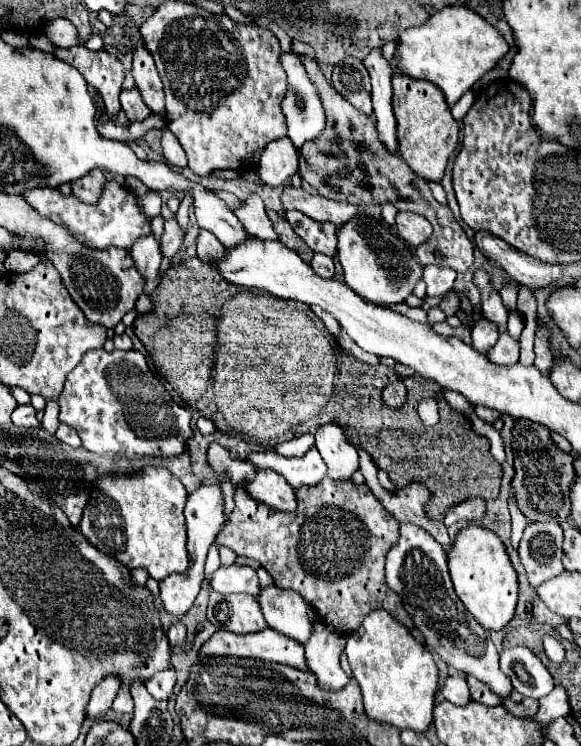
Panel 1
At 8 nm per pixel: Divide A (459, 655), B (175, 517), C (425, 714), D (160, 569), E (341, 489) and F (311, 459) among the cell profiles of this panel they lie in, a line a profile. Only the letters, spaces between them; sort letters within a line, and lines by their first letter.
A
B D
C
E
F

